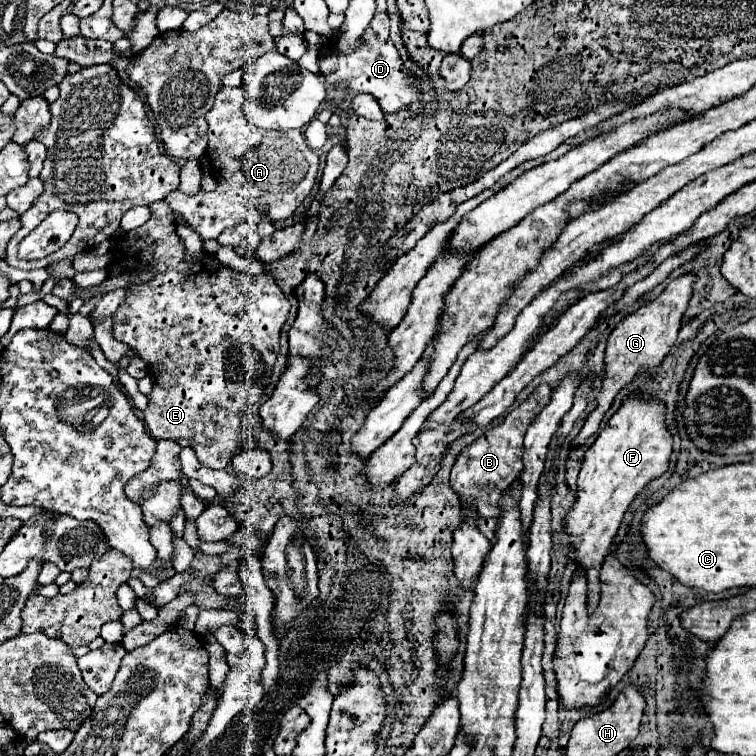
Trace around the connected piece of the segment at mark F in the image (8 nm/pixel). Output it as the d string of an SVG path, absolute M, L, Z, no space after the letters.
M630 393L584 455L578 475L578 499L566 515L566 531L570 535L570 547L574 547L574 561L582 569L586 569L588 575L590 613L594 613L594 609L598 607L602 591L602 561L612 547L622 517L634 497L650 481L658 479L662 473L668 471L672 445L674 439L666 425L666 405L656 397L646 397L644 393Z

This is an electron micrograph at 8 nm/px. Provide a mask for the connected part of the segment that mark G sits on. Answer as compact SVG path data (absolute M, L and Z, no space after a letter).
M684 273L680 277L676 277L674 281L670 281L670 285L650 303L642 305L640 309L636 309L634 313L626 315L610 333L608 337L608 347L606 347L606 373L604 373L604 381L602 381L602 389L598 393L598 407L596 411L590 413L590 417L586 419L582 431L578 433L578 437L572 441L572 445L582 445L592 433L598 431L598 425L604 417L604 413L612 407L614 397L618 395L618 391L630 383L634 379L634 375L640 369L648 369L650 373L654 373L654 369L662 363L662 359L668 355L668 351L672 349L676 335L680 331L682 325L682 315L692 299L692 289L694 283L698 281L698 277L694 273Z

